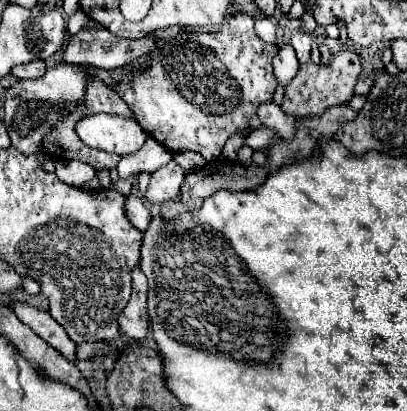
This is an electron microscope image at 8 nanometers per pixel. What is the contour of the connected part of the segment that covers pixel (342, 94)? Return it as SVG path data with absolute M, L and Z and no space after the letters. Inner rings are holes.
M298 29L292 35L290 45L296 51L296 57L300 61L300 69L298 69L296 77L286 85L284 103L282 103L282 109L286 113L294 115L296 119L306 119L306 117L312 117L312 115L322 115L328 107L342 105L342 103L348 103L352 99L358 75L362 73L362 65L360 65L358 55L354 55L352 51L348 51L338 39L314 37L314 35L304 33L302 29ZM316 45L326 45L334 53L334 59L328 65L318 65L318 63L312 61L310 53L312 53L312 49Z

